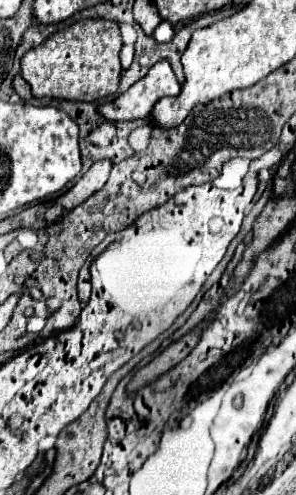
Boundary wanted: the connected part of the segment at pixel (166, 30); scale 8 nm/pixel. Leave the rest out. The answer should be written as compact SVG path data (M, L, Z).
M162 21L162 23L158 25L158 29L154 31L154 39L156 39L156 41L160 41L160 43L170 41L172 37L174 37L174 27L172 27L172 23Z

